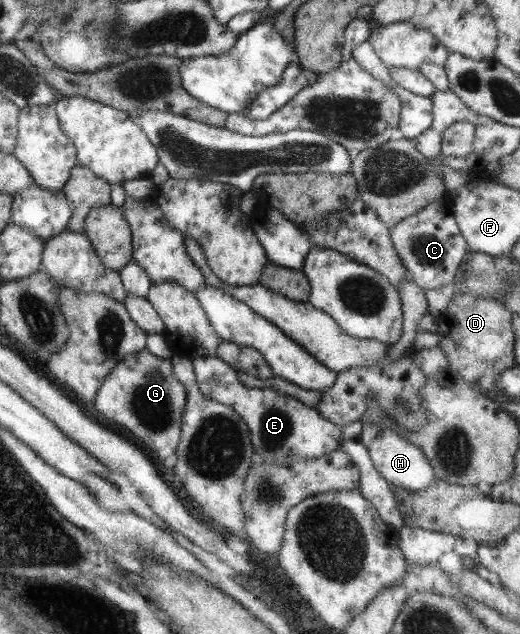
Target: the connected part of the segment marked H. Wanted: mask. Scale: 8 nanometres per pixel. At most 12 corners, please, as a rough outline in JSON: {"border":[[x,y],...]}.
{"border":[[363,423],[359,440],[392,486],[437,481],[425,453],[391,428]]}

